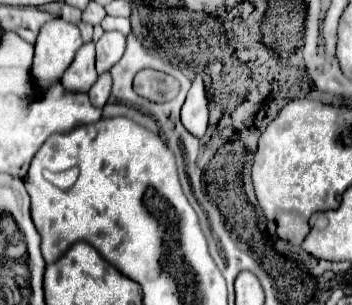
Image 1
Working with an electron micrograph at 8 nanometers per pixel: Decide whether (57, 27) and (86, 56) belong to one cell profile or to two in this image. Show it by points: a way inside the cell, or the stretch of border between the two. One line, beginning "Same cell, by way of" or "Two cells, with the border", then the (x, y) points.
Two cells, with the border (61, 79), (66, 68), (74, 61), (76, 52), (83, 46), (85, 41)

